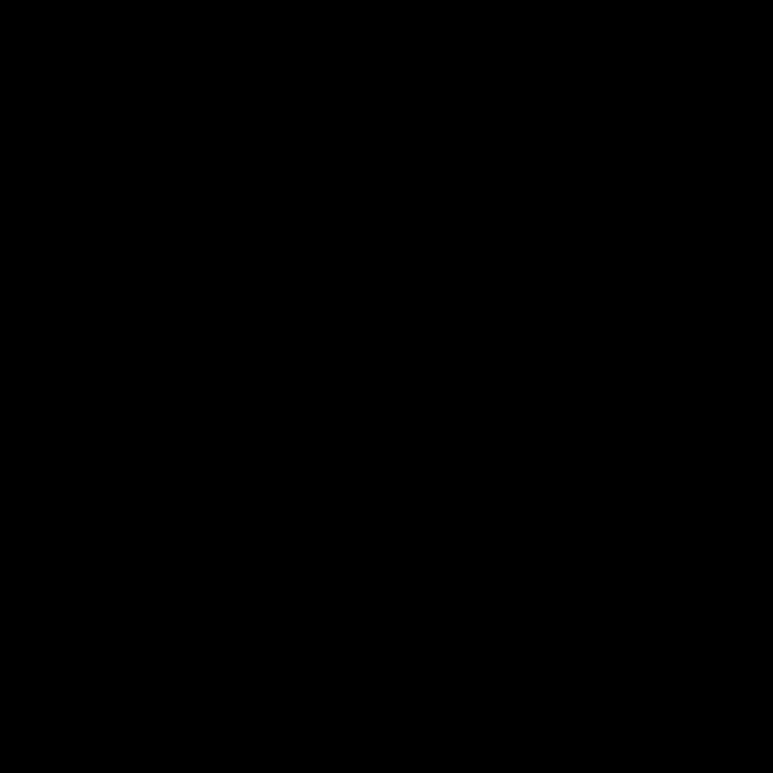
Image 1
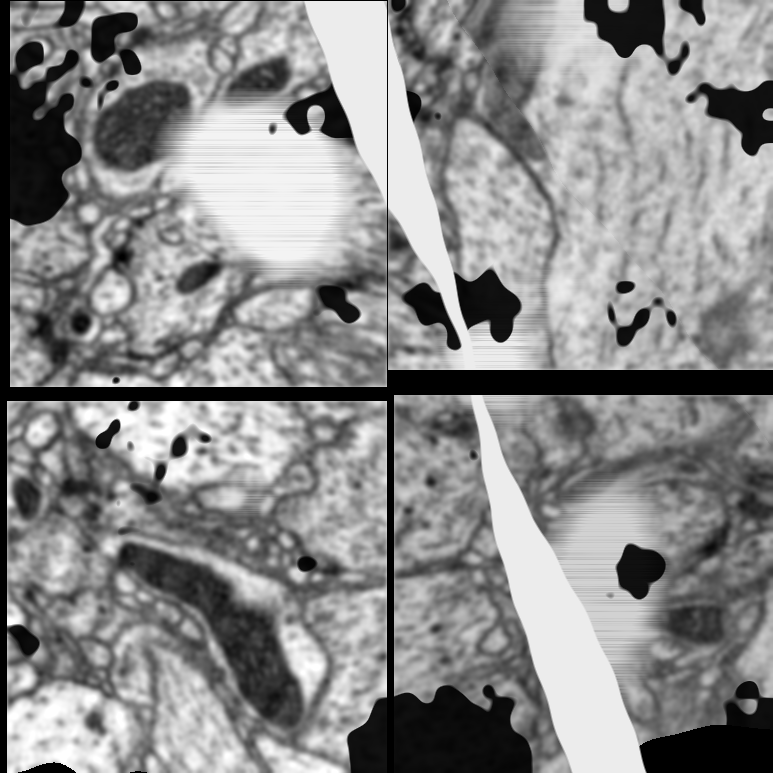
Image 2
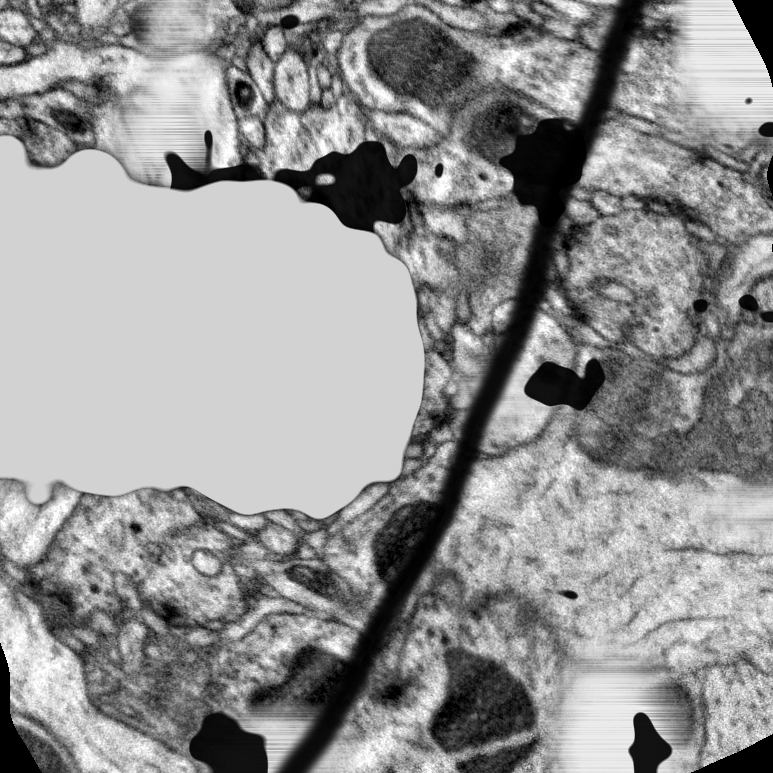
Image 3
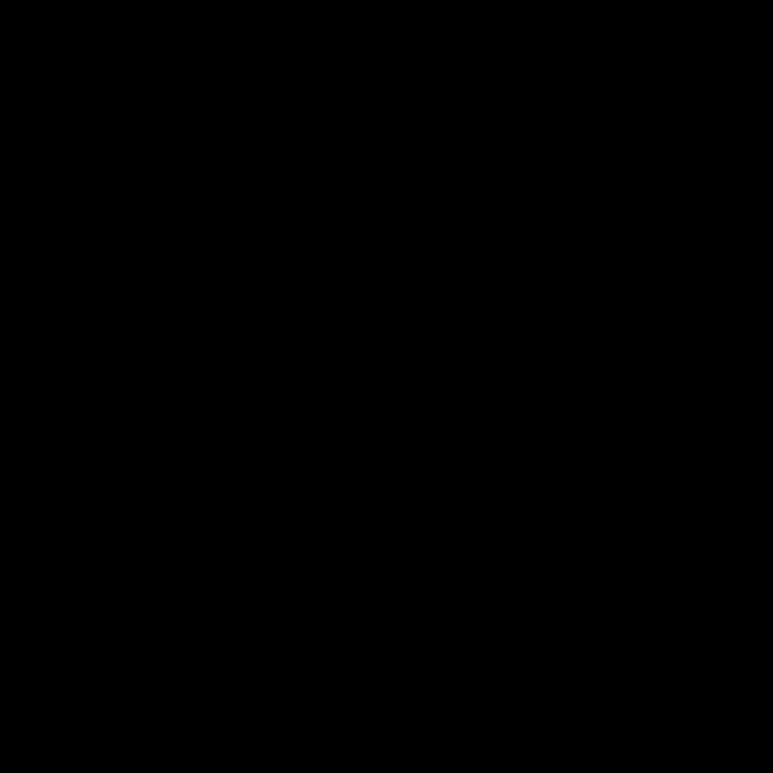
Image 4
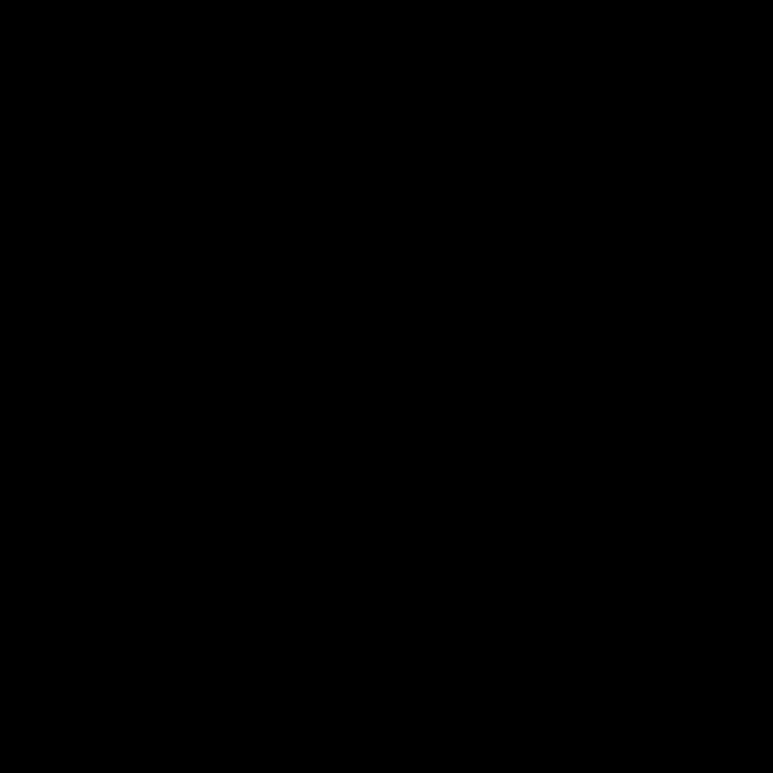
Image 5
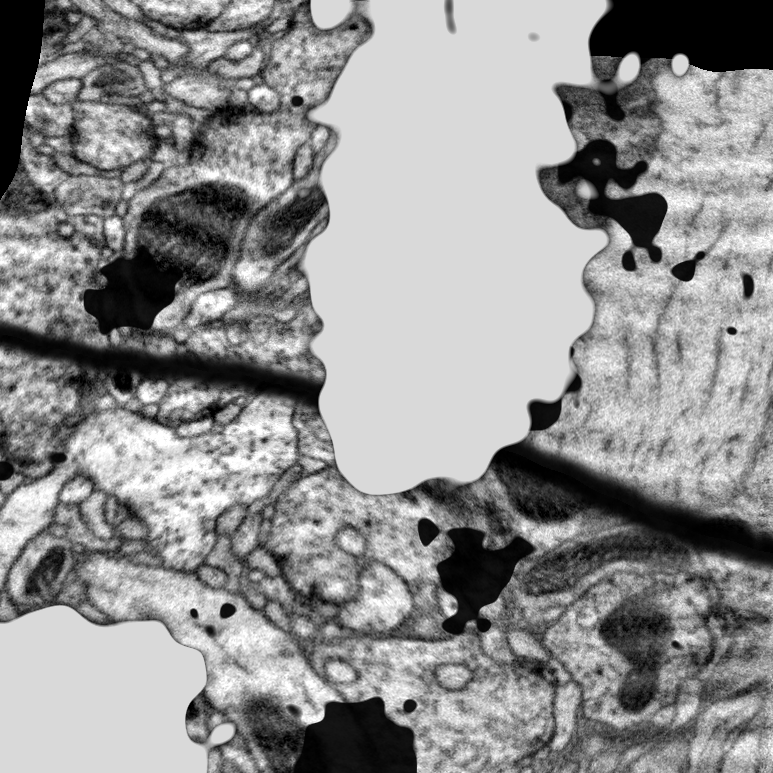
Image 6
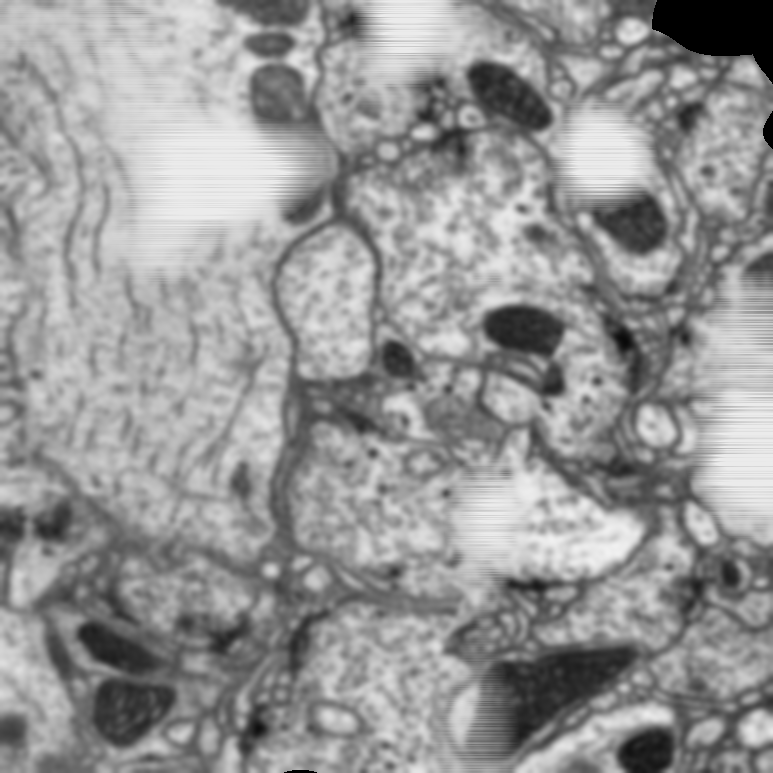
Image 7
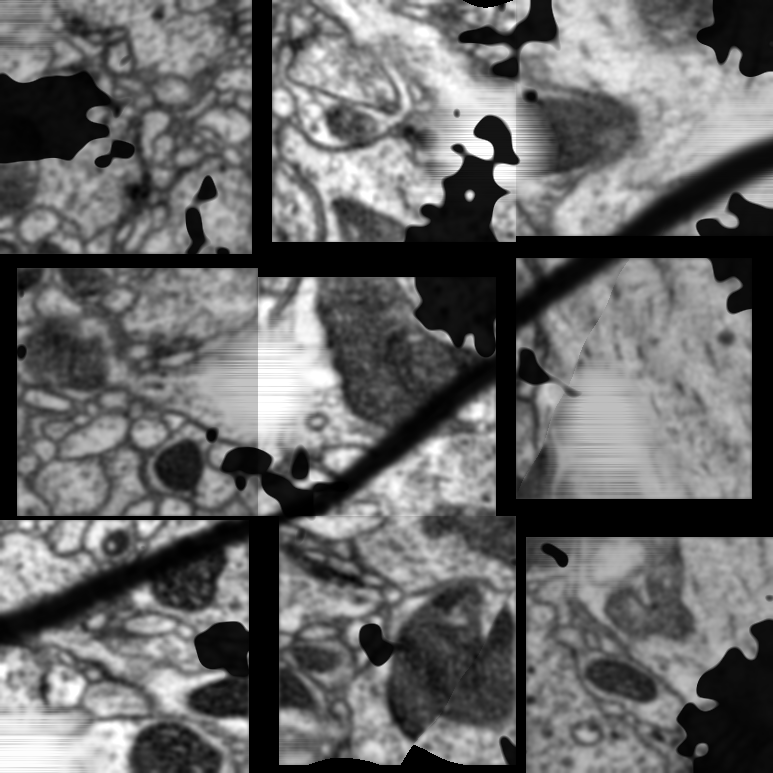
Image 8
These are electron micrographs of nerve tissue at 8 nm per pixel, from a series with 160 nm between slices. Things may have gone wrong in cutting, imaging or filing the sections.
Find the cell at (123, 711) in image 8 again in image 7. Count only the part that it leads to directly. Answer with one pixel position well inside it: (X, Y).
(736, 763)

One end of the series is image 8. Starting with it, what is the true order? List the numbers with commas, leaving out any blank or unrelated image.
8, 7, 2, 6, 3

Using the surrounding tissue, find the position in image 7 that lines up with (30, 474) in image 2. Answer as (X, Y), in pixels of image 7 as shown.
(719, 577)

